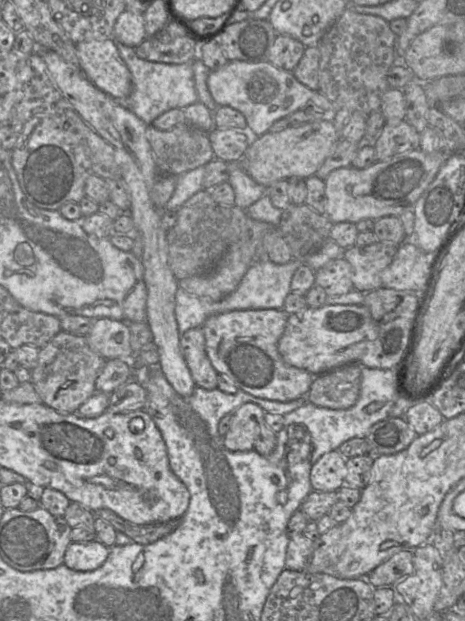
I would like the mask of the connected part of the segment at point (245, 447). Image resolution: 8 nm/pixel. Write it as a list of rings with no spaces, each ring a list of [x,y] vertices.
[[[254,403],[240,406],[234,413],[229,431],[224,437],[224,445],[231,452],[245,452],[254,449],[262,424],[265,424],[265,411]]]

